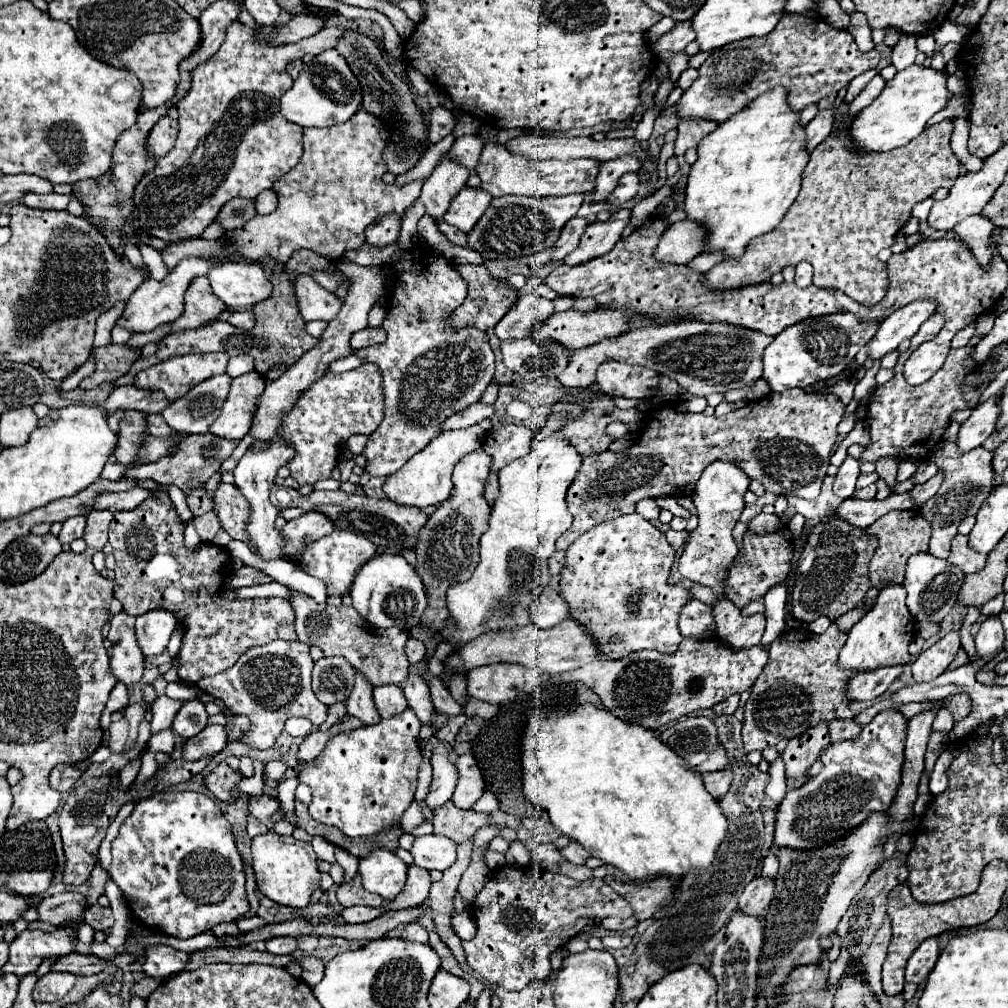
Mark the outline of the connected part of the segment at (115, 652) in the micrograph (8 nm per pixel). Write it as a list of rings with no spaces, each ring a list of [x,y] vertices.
[[[126,611],[112,615],[108,639],[112,641],[110,669],[114,677],[126,687],[136,685],[142,679],[144,655],[140,653],[140,647],[136,645],[134,617],[128,615]]]

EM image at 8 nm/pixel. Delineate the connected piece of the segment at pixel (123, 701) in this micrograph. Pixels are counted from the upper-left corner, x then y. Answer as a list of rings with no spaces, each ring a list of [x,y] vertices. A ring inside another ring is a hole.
[[[118,683],[118,685],[112,689],[112,693],[110,693],[110,697],[108,697],[108,703],[106,703],[106,707],[104,707],[104,711],[102,711],[102,717],[100,717],[100,725],[102,725],[104,731],[108,731],[110,715],[112,715],[114,711],[124,709],[126,705],[128,705],[128,689]]]

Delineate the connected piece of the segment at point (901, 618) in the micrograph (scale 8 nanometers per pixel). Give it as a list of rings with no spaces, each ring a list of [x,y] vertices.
[[[886,585],[874,607],[868,609],[868,613],[850,629],[848,641],[844,643],[840,651],[840,665],[842,669],[878,669],[884,665],[906,665],[912,657],[908,653],[908,643],[914,637],[914,621],[906,607],[906,593],[902,585]]]

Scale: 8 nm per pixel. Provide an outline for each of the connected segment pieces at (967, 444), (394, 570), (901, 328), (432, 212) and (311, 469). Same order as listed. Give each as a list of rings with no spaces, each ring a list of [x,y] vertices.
[[[996,393],[994,397],[990,397],[986,403],[978,405],[972,411],[972,415],[960,425],[956,445],[958,445],[958,449],[962,453],[980,447],[990,437],[990,433],[994,431],[996,417],[1000,415],[1000,409],[996,405],[996,399],[998,397],[1000,397],[1000,393]]]
[[[390,553],[372,557],[358,571],[350,589],[350,597],[352,597],[352,607],[360,613],[360,617],[382,629],[388,627],[412,629],[420,621],[428,605],[428,595],[416,569],[408,565],[408,561],[402,555],[390,555]]]
[[[914,301],[912,305],[906,305],[904,309],[898,309],[896,313],[886,317],[880,323],[876,335],[866,345],[868,357],[876,361],[894,351],[904,339],[910,339],[932,313],[932,301]]]
[[[448,153],[442,155],[440,163],[436,165],[430,179],[424,183],[420,193],[420,201],[426,207],[426,215],[440,219],[448,209],[452,197],[466,185],[468,177],[470,171],[464,165],[456,163]]]
[[[362,363],[358,369],[346,371],[342,375],[326,373],[302,391],[292,411],[282,417],[278,433],[268,443],[256,441],[250,451],[262,451],[270,443],[286,441],[296,451],[292,461],[288,461],[288,469],[300,485],[328,479],[340,457],[338,441],[356,433],[374,433],[382,421],[382,399],[384,395],[380,389],[380,371],[372,363]]]

